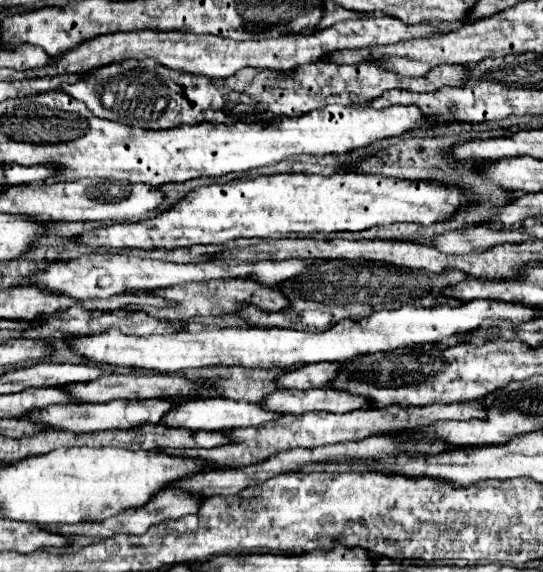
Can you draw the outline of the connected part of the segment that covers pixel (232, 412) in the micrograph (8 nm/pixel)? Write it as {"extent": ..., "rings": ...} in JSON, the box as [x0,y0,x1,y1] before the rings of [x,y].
{"extent":[161,397,279,431],"rings":[[[215,397],[215,399],[191,399],[191,401],[183,401],[177,407],[173,407],[161,419],[161,423],[169,425],[169,427],[183,427],[183,429],[193,429],[193,431],[225,431],[225,429],[235,429],[235,427],[253,427],[253,425],[269,423],[269,421],[273,421],[277,417],[279,415],[275,415],[275,413],[265,413],[265,409],[261,409],[255,403]]]}

